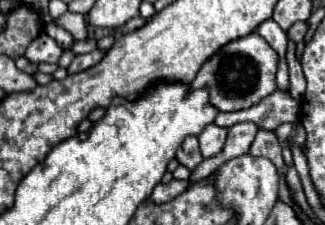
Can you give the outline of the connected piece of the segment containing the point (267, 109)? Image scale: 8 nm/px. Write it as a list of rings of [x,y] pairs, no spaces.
[[[276,90],[266,98],[266,102],[260,102],[258,106],[252,106],[250,110],[240,112],[226,112],[218,114],[214,118],[216,126],[230,128],[238,122],[252,122],[260,130],[276,130],[282,122],[296,122],[300,116],[300,104],[282,90]]]

